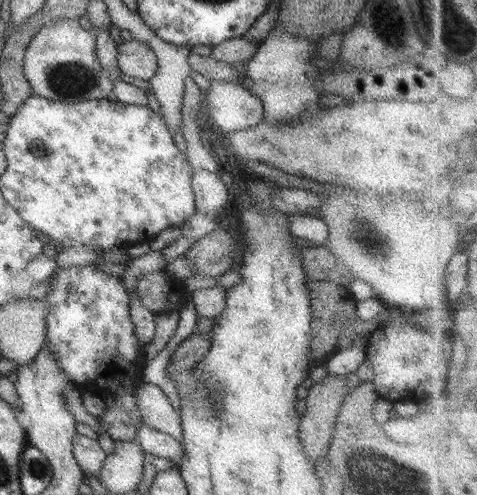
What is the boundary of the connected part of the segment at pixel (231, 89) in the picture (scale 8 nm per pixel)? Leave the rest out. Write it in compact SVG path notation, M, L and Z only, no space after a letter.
M212 79L204 104L214 128L221 134L258 127L264 118L262 101L241 84Z

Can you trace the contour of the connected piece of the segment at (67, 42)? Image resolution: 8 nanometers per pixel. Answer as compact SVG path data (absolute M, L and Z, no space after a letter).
M69 19L45 25L38 30L26 50L23 69L34 94L56 102L79 103L106 99L115 85L104 74L97 58L94 32L85 30L78 22Z

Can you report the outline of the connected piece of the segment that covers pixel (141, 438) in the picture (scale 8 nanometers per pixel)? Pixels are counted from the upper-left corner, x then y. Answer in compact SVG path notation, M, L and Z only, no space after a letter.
M148 424L139 426L135 440L140 443L145 452L167 459L168 461L174 461L174 459L182 457L183 454L183 447L179 440Z

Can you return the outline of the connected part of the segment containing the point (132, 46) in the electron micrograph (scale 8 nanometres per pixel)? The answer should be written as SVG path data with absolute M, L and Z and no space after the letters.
M131 39L118 46L117 67L123 74L149 81L156 74L158 58L140 41Z

